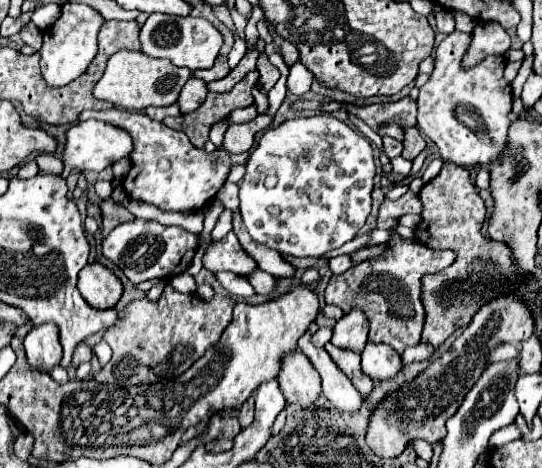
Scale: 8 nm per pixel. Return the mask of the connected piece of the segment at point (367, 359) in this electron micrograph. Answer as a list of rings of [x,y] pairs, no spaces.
[[[366,342],[366,348],[360,354],[362,354],[362,370],[370,378],[388,380],[394,378],[402,368],[400,354],[396,354],[396,350],[392,350],[392,346],[388,344]]]

